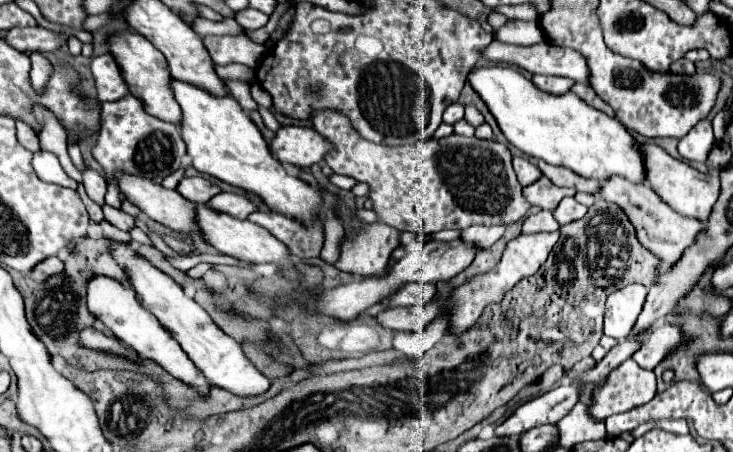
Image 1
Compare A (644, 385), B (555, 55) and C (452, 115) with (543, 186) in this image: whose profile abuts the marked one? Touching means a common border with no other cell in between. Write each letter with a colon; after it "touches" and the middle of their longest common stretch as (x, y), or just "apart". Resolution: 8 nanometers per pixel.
A: apart
B: apart
C: apart

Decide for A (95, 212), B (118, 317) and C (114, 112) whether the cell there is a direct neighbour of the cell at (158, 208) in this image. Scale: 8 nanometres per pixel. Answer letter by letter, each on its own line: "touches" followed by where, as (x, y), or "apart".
A: apart
B: apart
C: touches (130, 174)

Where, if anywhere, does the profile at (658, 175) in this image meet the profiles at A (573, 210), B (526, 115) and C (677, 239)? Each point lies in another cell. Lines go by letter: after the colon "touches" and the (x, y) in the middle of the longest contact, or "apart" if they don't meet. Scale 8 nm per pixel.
A: apart
B: touches (642, 160)
C: touches (669, 204)

